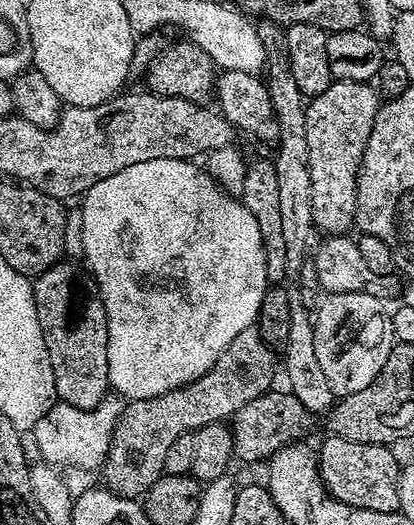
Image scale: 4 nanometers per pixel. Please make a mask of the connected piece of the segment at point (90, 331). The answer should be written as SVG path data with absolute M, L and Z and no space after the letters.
M61 261L49 271L35 276L32 284L34 301L38 309L38 325L42 325L42 337L46 341L46 353L50 353L50 365L54 369L56 397L61 403L68 403L83 411L93 411L109 394L108 381L108 326L106 309L100 300L100 290L87 274L79 271L72 261Z

